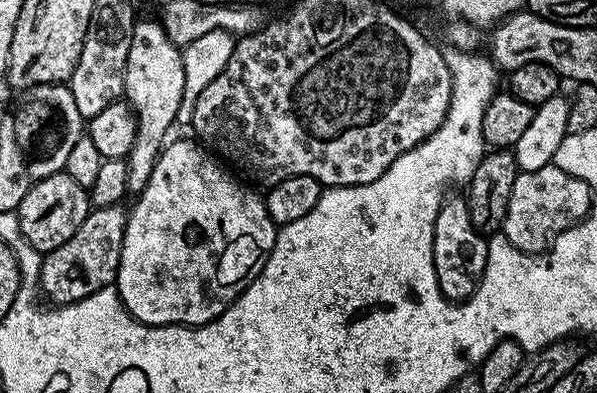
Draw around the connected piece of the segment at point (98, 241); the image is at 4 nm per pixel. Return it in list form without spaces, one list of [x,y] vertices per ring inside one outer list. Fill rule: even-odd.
[[[120,204],[92,208],[78,230],[62,246],[41,259],[38,288],[45,301],[56,306],[76,304],[98,290],[115,285],[118,262],[122,258],[122,238],[128,221],[128,212],[122,209]]]

